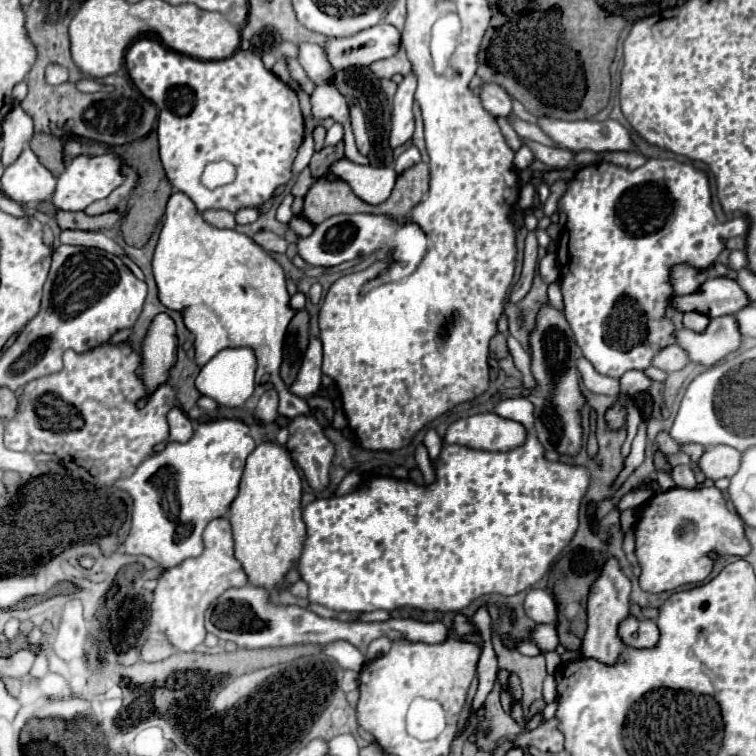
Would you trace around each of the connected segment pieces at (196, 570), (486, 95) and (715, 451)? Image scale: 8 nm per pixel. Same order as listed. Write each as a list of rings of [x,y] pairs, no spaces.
[[[215,518],[207,524],[203,532],[205,550],[197,558],[187,558],[181,564],[165,570],[153,592],[151,602],[151,628],[163,632],[177,652],[193,652],[195,646],[205,640],[205,610],[213,600],[217,600],[229,588],[241,588],[247,584],[247,574],[243,572],[239,560],[233,556],[233,534],[229,518]]]
[[[483,82],[479,92],[483,108],[493,116],[507,118],[511,114],[511,98],[509,94],[495,82]]]
[[[713,446],[703,452],[697,464],[699,464],[699,470],[711,480],[731,478],[741,464],[741,452],[729,446]]]

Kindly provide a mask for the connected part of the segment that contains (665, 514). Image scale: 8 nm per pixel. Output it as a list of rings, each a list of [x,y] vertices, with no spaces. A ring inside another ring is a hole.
[[[653,482],[651,488],[655,496],[639,510],[639,520],[635,526],[635,552],[641,566],[639,584],[645,592],[659,594],[665,590],[677,590],[683,584],[701,584],[715,566],[715,558],[711,558],[711,554],[717,554],[719,558],[745,558],[751,552],[741,518],[727,510],[727,502],[715,486],[695,490],[673,488],[663,492],[659,490],[657,482]]]

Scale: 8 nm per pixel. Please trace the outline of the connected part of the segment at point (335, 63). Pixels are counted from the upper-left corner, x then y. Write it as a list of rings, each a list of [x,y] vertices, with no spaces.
[[[381,22],[347,38],[327,38],[323,50],[333,70],[339,72],[351,66],[369,66],[393,56],[393,52],[397,52],[399,36],[401,34],[391,24]]]

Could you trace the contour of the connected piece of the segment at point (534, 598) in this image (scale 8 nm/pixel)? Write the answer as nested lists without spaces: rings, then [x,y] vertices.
[[[533,588],[527,592],[525,596],[525,614],[535,620],[537,624],[547,624],[547,622],[555,622],[557,620],[557,610],[555,610],[555,602],[551,598],[551,594],[547,590],[539,590]]]

